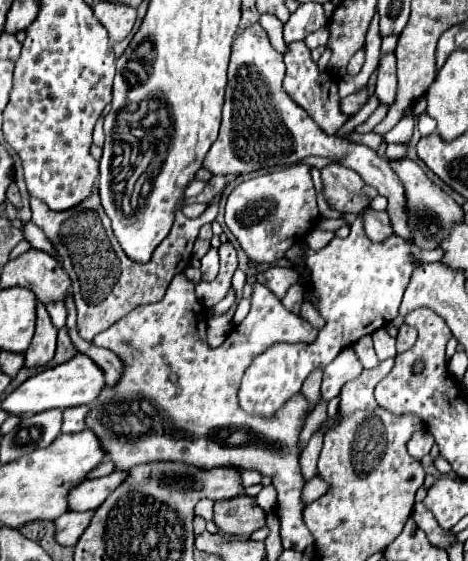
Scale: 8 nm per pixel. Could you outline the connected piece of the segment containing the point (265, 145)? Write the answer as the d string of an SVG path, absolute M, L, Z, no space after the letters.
M259 23L237 33L231 47L229 83L225 93L221 131L203 161L203 169L211 171L213 175L241 175L259 171L263 167L295 165L309 155L335 159L337 163L357 171L367 185L375 187L381 195L387 197L387 213L391 215L395 235L409 239L411 233L407 229L405 215L405 189L389 167L387 159L379 157L377 151L365 145L327 135L297 103L289 99L289 95L281 87L283 77L283 55L273 49L269 35Z

